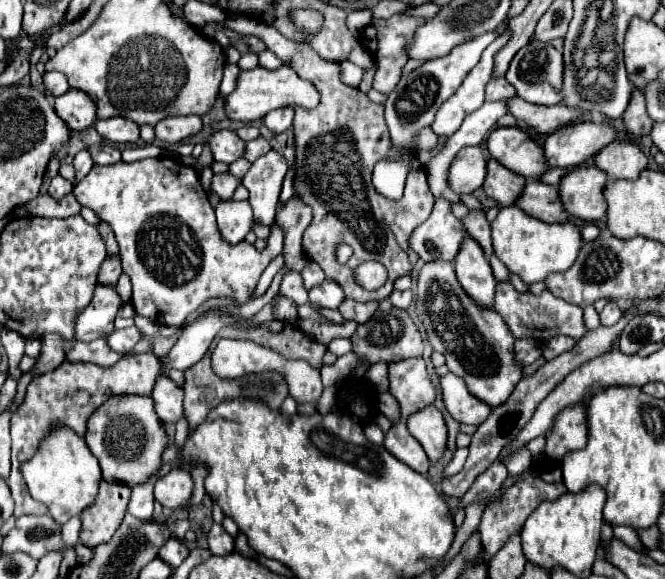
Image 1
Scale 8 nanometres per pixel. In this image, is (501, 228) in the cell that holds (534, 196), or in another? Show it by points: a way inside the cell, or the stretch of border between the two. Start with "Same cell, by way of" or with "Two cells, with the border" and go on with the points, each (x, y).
Two cells, with the border (514, 205), (517, 205), (523, 212), (526, 212), (529, 216), (537, 218), (537, 220), (542, 220), (543, 222), (563, 223), (570, 219)

